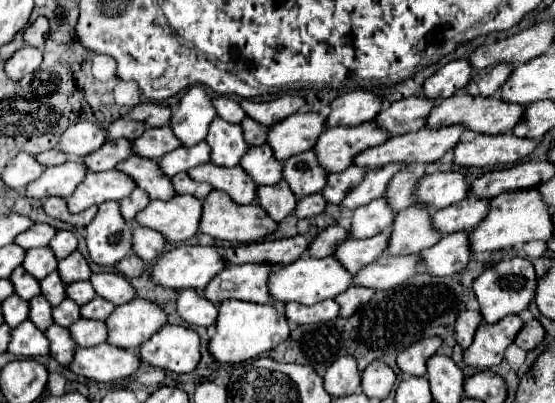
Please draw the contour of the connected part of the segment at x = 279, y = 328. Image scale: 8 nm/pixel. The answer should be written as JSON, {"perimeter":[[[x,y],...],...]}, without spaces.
{"perimeter":[[[226,300],[218,306],[216,334],[208,342],[208,352],[220,364],[246,364],[274,350],[280,342],[288,340],[288,334],[290,328],[286,316],[280,314],[274,306]]]}

